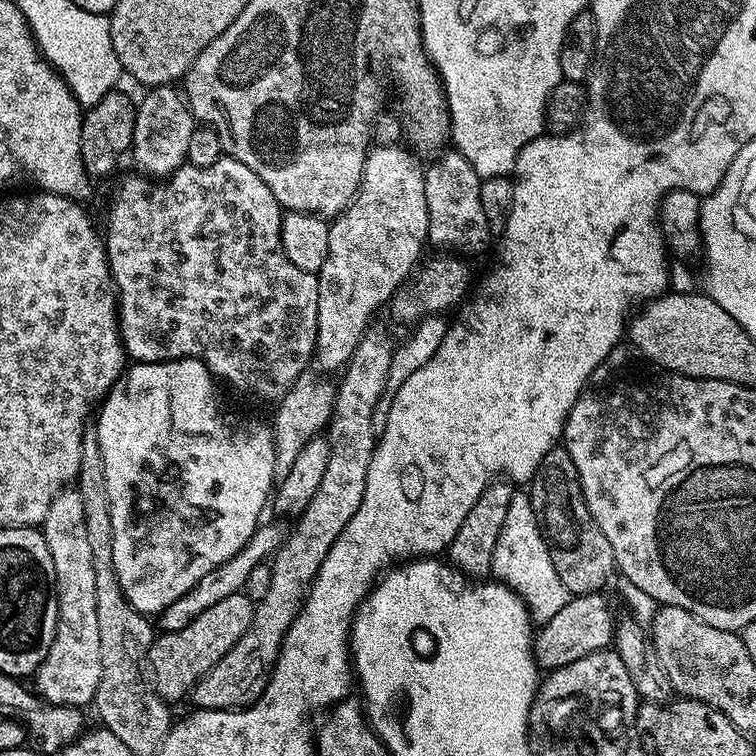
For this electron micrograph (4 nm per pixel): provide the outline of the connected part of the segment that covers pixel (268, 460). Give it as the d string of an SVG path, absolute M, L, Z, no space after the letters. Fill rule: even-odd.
M184 356L178 362L163 360L157 364L133 363L121 372L108 395L99 405L100 417L94 420L98 434L98 446L102 450L102 462L106 466L106 494L110 498L110 526L112 527L112 561L114 574L118 578L118 586L122 586L122 594L143 616L152 618L162 611L174 598L182 598L202 574L210 574L222 562L226 562L242 546L248 544L248 539L253 536L262 523L260 515L264 512L264 504L269 503L270 493L274 488L274 479L277 477L274 470L274 438L271 427L260 420L231 420L220 409L216 401L217 381L209 368L197 367L197 357Z

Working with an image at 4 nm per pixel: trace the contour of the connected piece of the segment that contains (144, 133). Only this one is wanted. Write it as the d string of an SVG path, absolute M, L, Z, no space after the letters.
M152 86L148 92L136 104L136 121L134 122L134 138L130 149L131 159L136 159L136 164L141 173L148 178L167 178L172 172L188 159L188 147L190 146L190 134L197 128L197 121L188 109L188 101L175 87Z

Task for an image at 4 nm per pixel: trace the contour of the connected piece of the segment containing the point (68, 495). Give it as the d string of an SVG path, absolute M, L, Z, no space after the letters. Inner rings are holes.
M75 487L65 488L50 502L42 531L46 546L50 546L50 558L54 558L58 618L54 642L46 658L40 663L40 669L34 674L34 688L42 699L49 700L51 704L65 704L75 708L88 706L96 699L102 674L102 654L98 646L98 602L94 599L94 557L90 555L90 542L86 538L86 514L82 514L82 498L76 493Z

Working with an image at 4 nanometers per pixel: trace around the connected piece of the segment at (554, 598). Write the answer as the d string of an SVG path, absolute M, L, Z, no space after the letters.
M513 494L510 498L506 523L502 525L502 534L498 534L498 546L494 546L491 575L524 599L533 621L543 622L554 618L554 614L566 606L570 593L566 582L558 578L558 570L550 558L544 536L540 533L540 523L534 514L531 495Z

